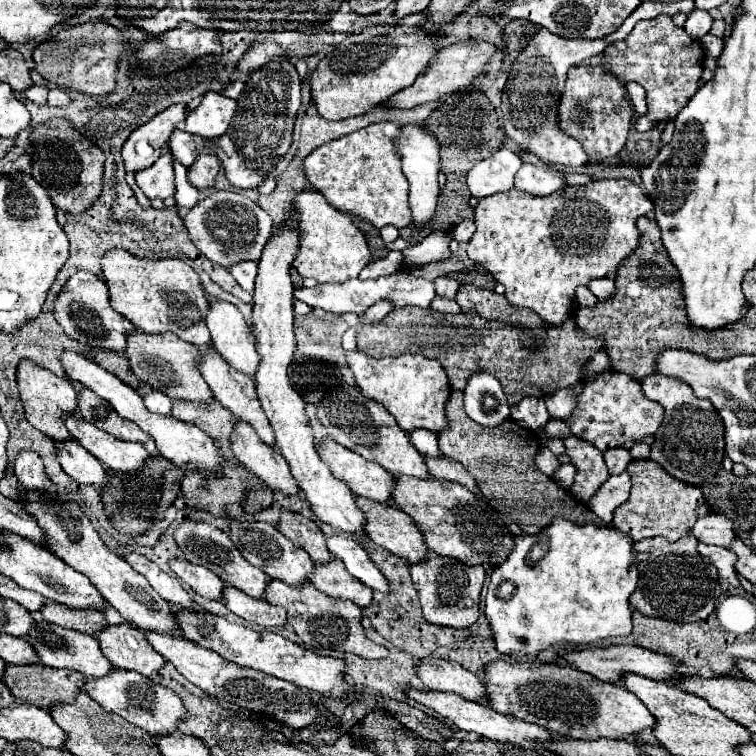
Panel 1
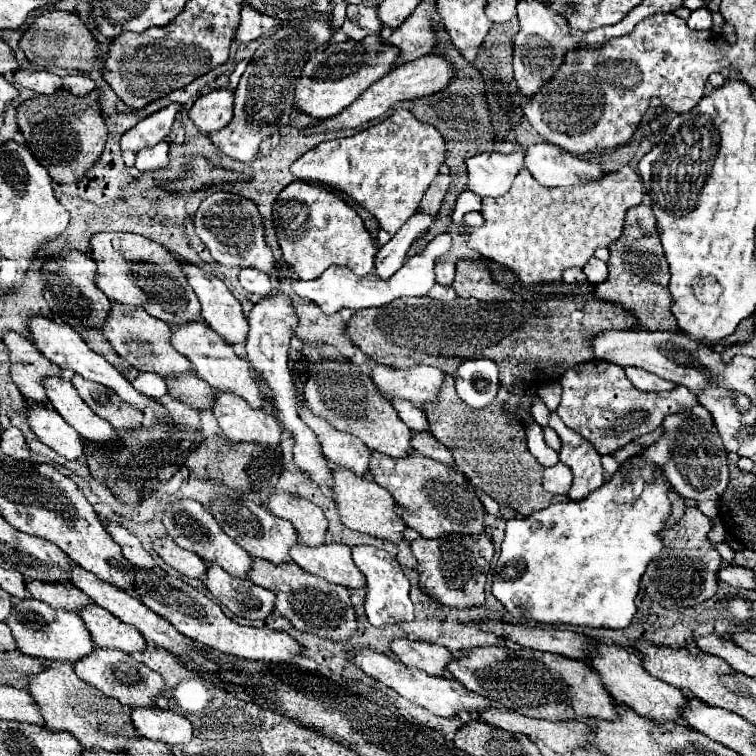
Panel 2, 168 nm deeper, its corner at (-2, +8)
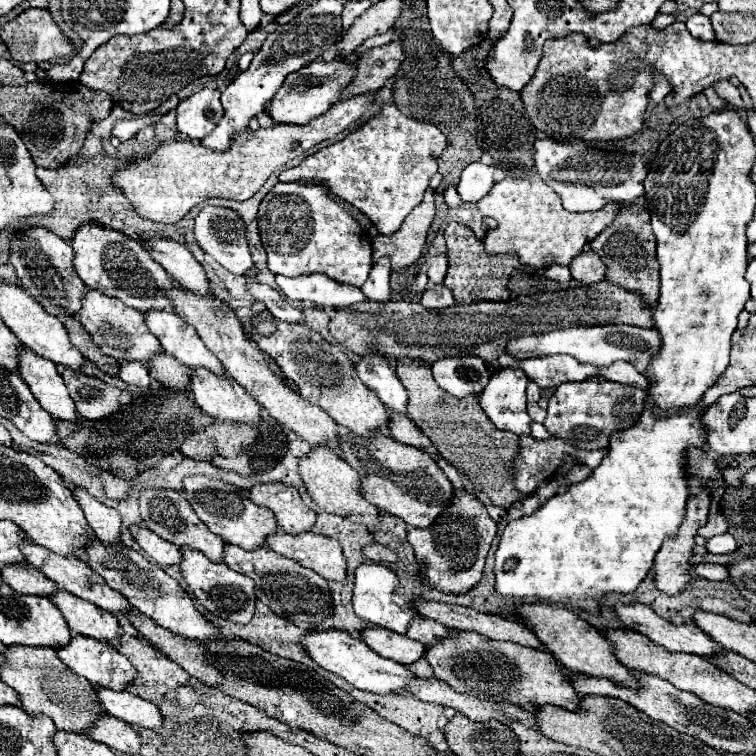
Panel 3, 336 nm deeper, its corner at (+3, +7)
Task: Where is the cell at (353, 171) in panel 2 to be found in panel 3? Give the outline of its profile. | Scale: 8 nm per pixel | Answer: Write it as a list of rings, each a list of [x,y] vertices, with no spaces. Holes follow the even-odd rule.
[[[382,106],[382,112],[348,134],[344,140],[326,146],[298,166],[282,170],[282,182],[318,182],[338,198],[364,212],[380,234],[394,234],[404,218],[422,202],[430,178],[438,172],[438,158],[446,148],[444,134],[428,122],[406,118],[396,106]]]

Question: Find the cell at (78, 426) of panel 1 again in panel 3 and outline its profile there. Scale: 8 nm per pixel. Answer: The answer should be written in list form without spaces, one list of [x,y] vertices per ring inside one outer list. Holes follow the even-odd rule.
[[[32,350],[20,352],[20,376],[30,386],[32,394],[40,402],[40,406],[50,412],[56,420],[76,422],[80,416],[76,412],[74,400],[70,398],[66,384],[56,370],[56,364],[40,358]]]

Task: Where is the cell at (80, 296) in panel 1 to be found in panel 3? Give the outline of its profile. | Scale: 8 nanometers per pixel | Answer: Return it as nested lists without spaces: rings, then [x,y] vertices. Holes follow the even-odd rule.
[[[40,226],[20,232],[10,246],[10,262],[16,268],[22,286],[30,292],[32,298],[36,298],[42,308],[46,308],[48,314],[54,316],[76,316],[76,312],[80,312],[80,300],[84,298],[84,292],[88,292],[86,284],[76,274],[72,260],[74,250],[70,244]]]

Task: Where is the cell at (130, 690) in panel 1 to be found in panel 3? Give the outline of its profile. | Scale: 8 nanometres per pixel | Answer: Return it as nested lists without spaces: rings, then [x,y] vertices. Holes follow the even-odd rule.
[[[74,636],[64,648],[58,648],[58,656],[72,672],[84,676],[90,684],[94,684],[98,688],[126,690],[138,676],[136,668],[132,668],[132,664],[130,664],[130,660],[126,656],[122,656],[116,648],[112,648],[106,642],[90,640],[86,636]]]

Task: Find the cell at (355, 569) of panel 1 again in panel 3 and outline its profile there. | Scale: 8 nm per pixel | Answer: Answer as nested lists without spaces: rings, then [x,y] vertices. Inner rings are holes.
[[[376,562],[360,564],[356,568],[356,582],[354,582],[354,596],[352,596],[352,606],[354,606],[356,616],[372,626],[382,626],[392,632],[404,634],[412,616],[406,612],[404,604],[398,602],[398,596],[396,596],[398,586],[400,586],[400,580],[392,568],[376,564]]]

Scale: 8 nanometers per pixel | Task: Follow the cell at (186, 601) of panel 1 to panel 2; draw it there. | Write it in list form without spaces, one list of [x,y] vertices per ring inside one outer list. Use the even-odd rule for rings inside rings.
[[[107,521],[107,523],[105,523],[105,529],[107,529],[107,533],[111,535],[111,539],[121,547],[125,559],[129,559],[131,563],[135,563],[135,565],[141,567],[141,569],[155,567],[153,557],[141,547],[141,541],[139,541],[133,533],[129,533],[123,525],[119,525],[119,523],[115,523],[115,521]]]

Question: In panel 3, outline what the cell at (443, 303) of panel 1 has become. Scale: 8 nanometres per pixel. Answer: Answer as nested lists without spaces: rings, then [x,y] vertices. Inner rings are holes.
[[[434,284],[422,294],[420,302],[424,308],[448,308],[454,304],[454,296],[444,284]]]

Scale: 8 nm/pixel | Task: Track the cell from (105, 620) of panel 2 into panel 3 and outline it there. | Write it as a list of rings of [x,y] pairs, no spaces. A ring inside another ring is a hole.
[[[58,590],[52,594],[52,602],[66,618],[70,630],[74,630],[80,636],[90,636],[100,642],[118,642],[120,640],[120,624],[116,616],[110,612],[104,612],[102,608],[96,608],[94,604],[80,600],[78,596],[72,596],[66,590]]]

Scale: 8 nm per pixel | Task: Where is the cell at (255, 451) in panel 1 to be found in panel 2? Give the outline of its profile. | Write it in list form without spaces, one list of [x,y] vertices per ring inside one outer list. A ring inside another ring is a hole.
[[[215,391],[213,415],[225,437],[233,441],[255,441],[275,447],[281,439],[281,425],[269,409],[253,409],[231,391]]]

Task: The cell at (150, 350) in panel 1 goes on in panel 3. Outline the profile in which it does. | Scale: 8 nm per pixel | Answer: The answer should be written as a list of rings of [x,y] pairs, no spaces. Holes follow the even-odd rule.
[[[98,290],[86,292],[86,298],[82,300],[82,310],[78,312],[78,320],[84,324],[84,328],[88,330],[92,340],[100,346],[100,350],[116,358],[118,362],[122,360],[146,362],[162,352],[160,342],[156,340],[156,336],[152,336],[152,332],[148,332],[148,326],[144,324],[144,316],[140,312],[124,306],[116,298],[108,298]]]

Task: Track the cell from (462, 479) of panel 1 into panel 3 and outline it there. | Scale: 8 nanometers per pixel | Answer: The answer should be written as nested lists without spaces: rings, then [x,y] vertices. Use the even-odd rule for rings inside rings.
[[[398,412],[390,414],[390,436],[402,444],[408,444],[408,446],[414,446],[420,450],[428,450],[430,454],[436,452],[434,444],[428,440],[428,436],[424,436],[416,428],[416,424],[412,424],[412,420],[404,414],[398,414]]]

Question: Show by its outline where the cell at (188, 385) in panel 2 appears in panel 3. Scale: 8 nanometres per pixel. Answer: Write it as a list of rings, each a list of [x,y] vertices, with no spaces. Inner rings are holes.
[[[164,352],[154,360],[146,362],[150,374],[172,390],[190,390],[190,368],[184,368],[176,358],[166,356]]]

